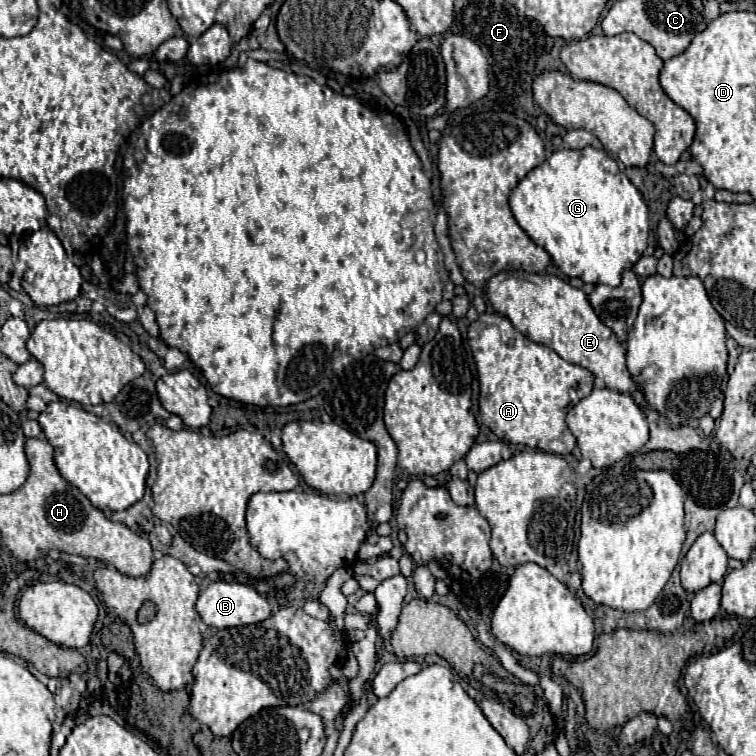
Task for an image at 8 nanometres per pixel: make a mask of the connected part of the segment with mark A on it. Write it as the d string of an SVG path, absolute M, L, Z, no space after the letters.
M482 313L470 323L468 345L478 369L482 423L512 445L528 445L556 455L572 453L576 439L564 419L572 405L590 395L594 375L564 361L554 349L530 341L498 313Z

